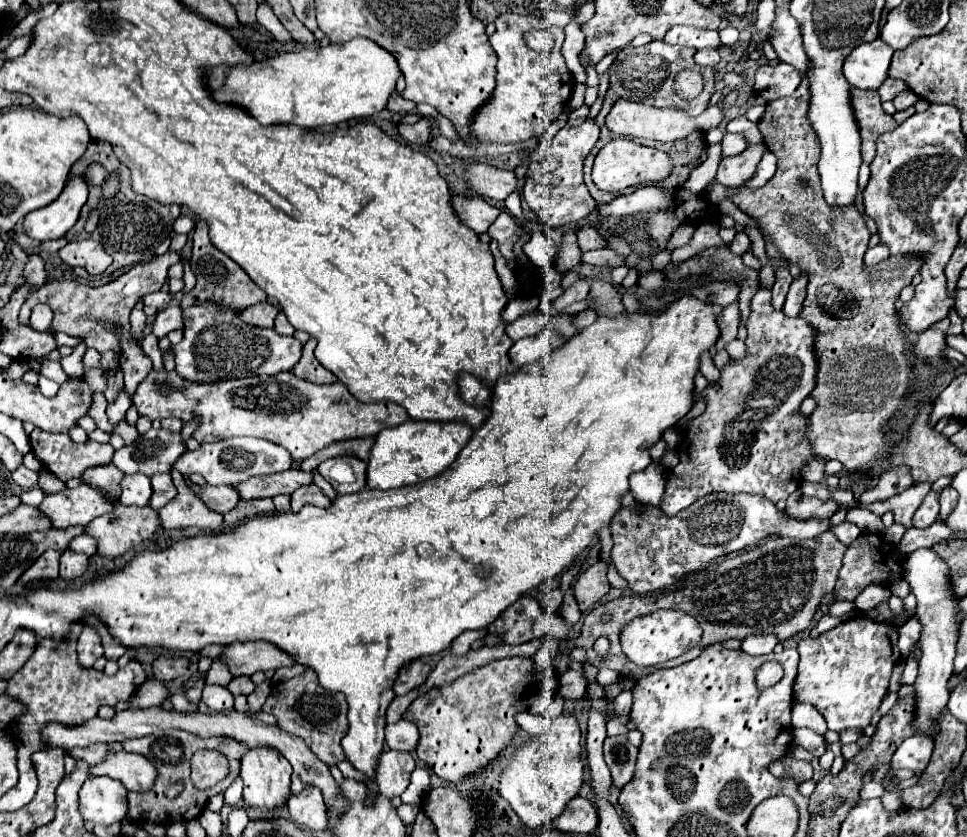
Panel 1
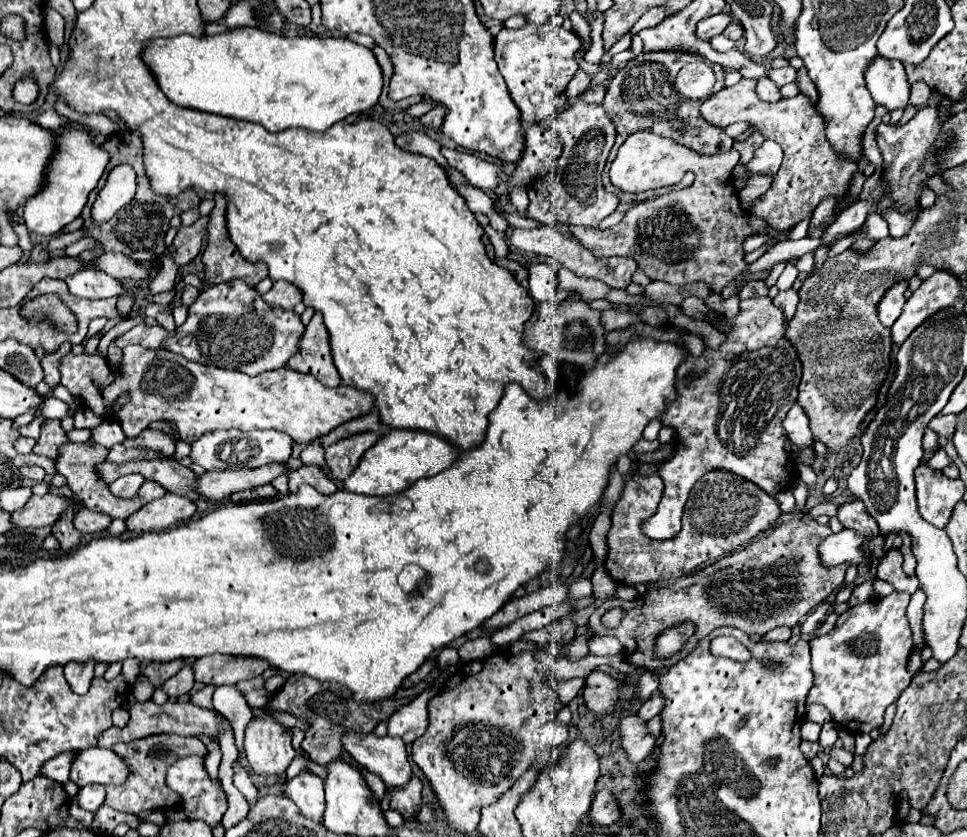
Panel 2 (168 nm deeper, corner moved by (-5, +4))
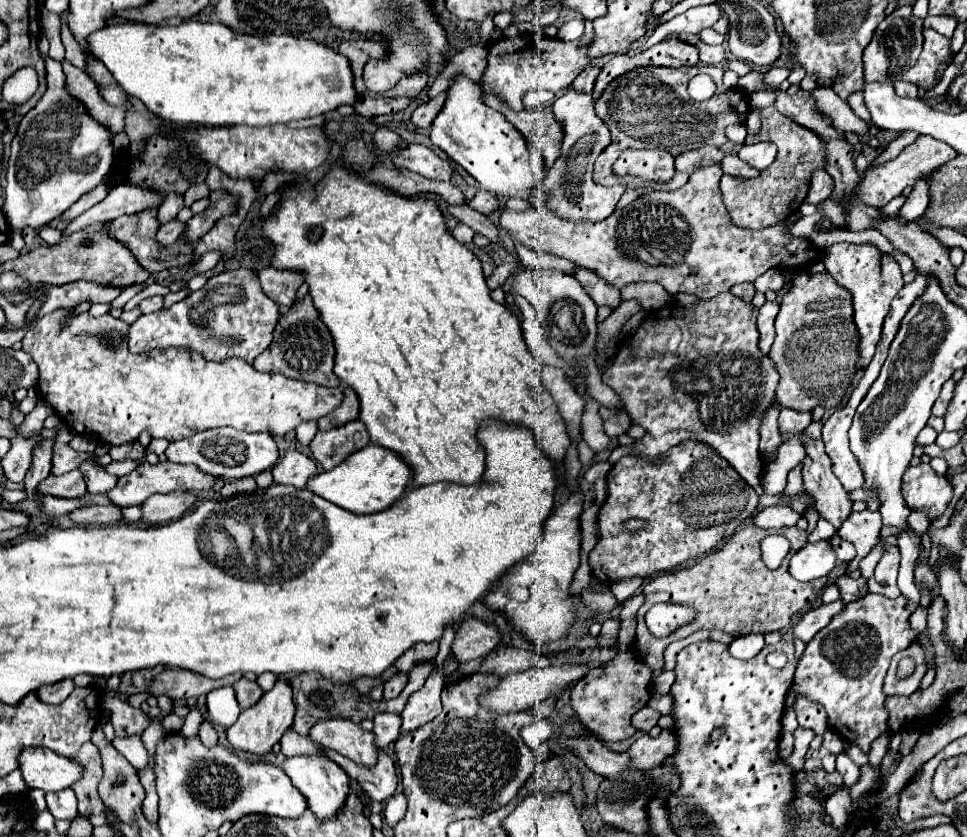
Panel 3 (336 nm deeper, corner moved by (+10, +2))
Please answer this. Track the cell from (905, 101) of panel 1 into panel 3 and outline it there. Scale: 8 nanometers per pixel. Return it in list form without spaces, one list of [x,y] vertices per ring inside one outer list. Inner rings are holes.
[[[898,80],[898,82],[894,82],[894,90],[896,90],[896,94],[900,94],[902,98],[918,98],[918,86],[912,84],[912,82]]]

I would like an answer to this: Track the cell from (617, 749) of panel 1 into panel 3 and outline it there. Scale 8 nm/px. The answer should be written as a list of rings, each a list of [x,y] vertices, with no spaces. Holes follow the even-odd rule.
[[[642,708],[642,710],[638,710],[636,714],[634,714],[634,718],[632,718],[632,722],[634,722],[634,726],[640,730],[640,732],[648,732],[650,728],[654,728],[656,724],[658,724],[658,718],[660,718],[662,714],[660,712],[656,712],[656,710],[652,710],[652,708]]]

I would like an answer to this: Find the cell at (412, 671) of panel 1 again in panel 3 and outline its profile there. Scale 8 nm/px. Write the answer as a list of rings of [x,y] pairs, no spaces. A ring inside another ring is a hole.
[[[394,674],[386,684],[384,684],[384,698],[396,698],[404,686],[406,686],[408,676],[406,674]]]

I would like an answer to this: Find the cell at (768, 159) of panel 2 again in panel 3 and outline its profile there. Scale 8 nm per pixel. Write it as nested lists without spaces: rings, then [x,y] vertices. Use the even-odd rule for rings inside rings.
[[[756,142],[756,144],[744,144],[738,154],[746,164],[764,170],[776,160],[776,146],[772,142]]]

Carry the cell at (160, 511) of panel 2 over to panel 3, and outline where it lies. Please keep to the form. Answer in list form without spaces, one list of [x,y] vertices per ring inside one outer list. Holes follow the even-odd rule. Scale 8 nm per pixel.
[[[184,490],[154,494],[142,504],[142,510],[144,510],[142,522],[150,526],[172,522],[180,518],[184,512],[188,512],[194,506],[194,502],[196,502],[196,494],[184,492]]]

